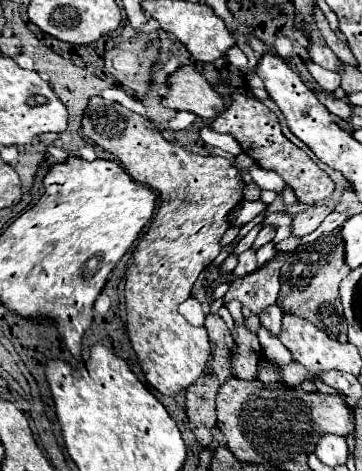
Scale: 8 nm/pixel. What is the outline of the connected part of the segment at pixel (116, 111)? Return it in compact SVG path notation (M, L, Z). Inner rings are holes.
M91 97L83 115L83 133L105 151L113 153L127 173L137 181L155 189L161 197L161 207L137 249L133 251L133 265L127 271L125 303L127 303L127 335L141 361L145 379L163 395L177 395L181 389L189 387L203 373L209 359L209 339L205 327L189 325L177 311L177 305L189 299L191 287L197 275L221 253L221 237L229 229L227 213L243 199L241 181L237 169L225 157L201 157L175 143L169 143L153 127L147 117L141 117L115 101L103 97Z

